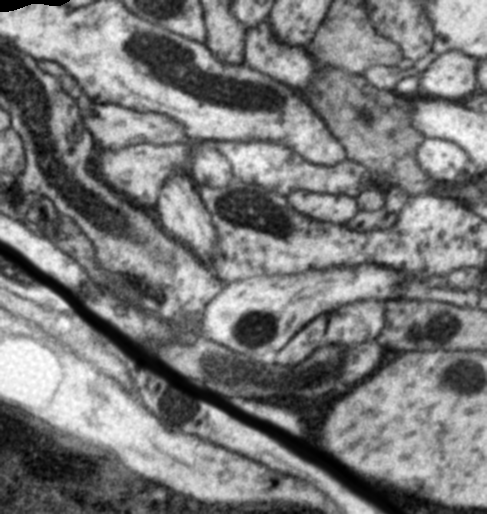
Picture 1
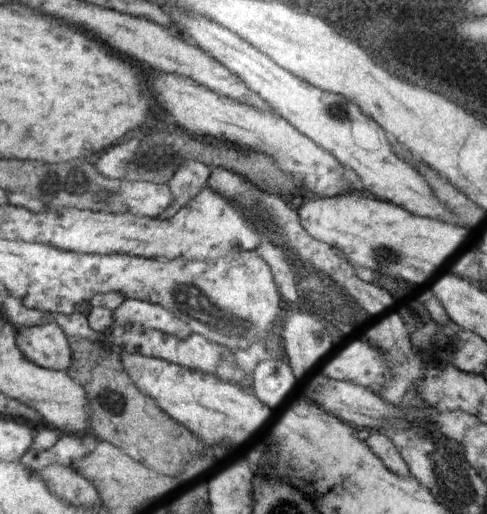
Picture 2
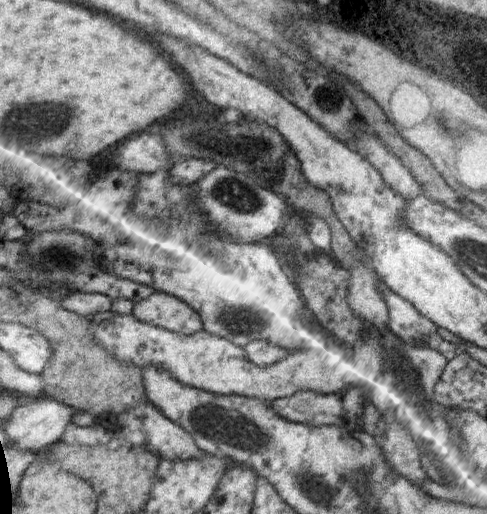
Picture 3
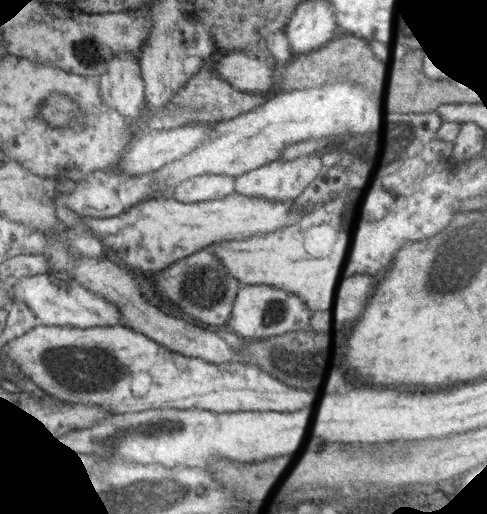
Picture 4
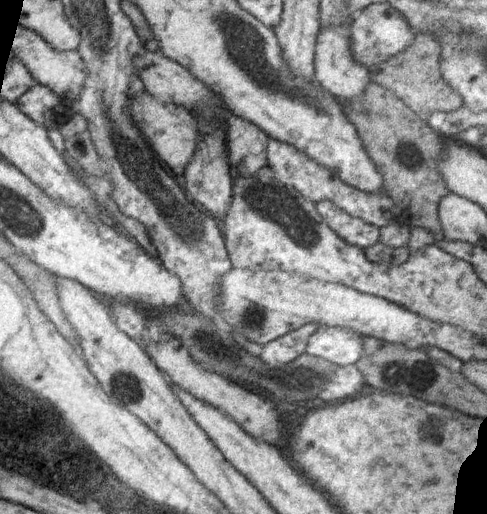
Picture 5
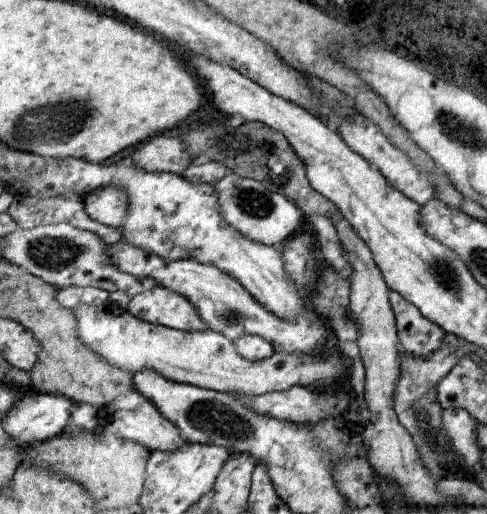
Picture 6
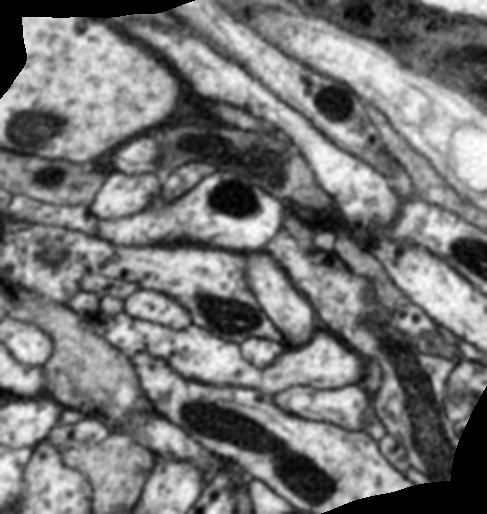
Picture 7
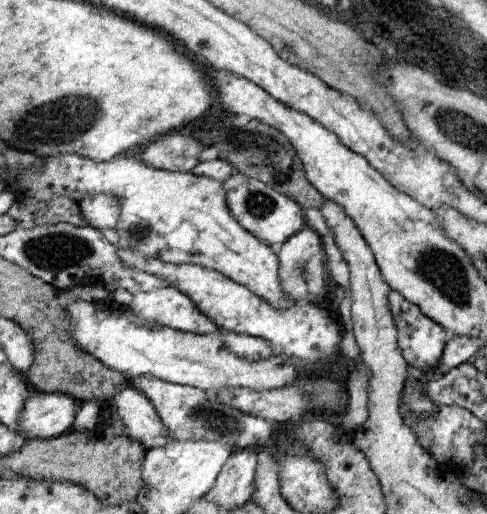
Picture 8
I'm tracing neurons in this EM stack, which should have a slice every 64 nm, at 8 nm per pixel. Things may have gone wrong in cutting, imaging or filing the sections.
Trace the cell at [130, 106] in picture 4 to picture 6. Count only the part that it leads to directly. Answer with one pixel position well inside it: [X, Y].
[229, 496]

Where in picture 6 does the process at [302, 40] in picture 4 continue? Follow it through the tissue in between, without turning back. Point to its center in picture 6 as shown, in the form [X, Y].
[39, 417]

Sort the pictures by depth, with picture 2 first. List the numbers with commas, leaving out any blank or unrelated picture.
2, 5, 1, 7, 3, 6, 8, 4

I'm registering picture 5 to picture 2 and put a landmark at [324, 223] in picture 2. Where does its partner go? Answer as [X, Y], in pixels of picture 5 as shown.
[164, 286]

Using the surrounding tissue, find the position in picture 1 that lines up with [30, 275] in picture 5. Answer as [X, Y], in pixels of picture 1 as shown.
[53, 327]

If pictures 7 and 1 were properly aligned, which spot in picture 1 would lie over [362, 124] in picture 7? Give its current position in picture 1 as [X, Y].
[148, 383]

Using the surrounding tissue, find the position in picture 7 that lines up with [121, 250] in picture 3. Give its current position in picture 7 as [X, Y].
[115, 246]

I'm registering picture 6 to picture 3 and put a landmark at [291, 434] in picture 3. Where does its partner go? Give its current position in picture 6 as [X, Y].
[285, 430]

